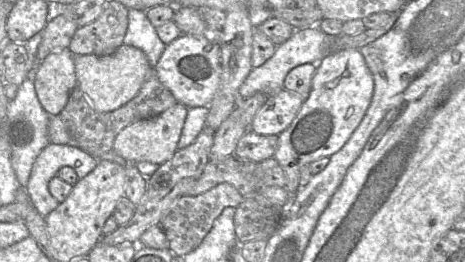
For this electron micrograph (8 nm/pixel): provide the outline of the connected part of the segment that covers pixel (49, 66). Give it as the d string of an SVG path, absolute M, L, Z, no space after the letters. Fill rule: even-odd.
M68 48L50 53L33 72L37 97L51 115L58 115L77 86L74 55Z

